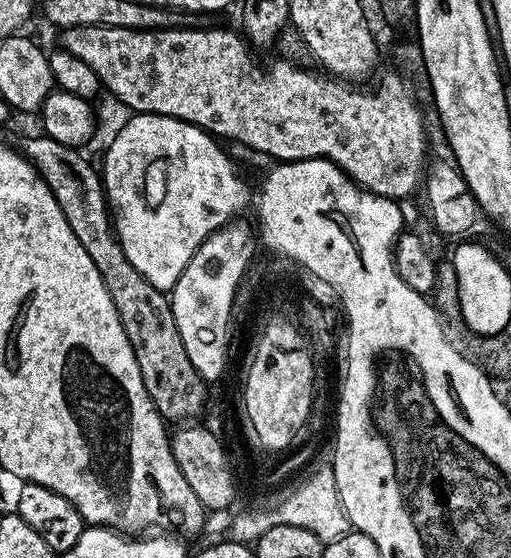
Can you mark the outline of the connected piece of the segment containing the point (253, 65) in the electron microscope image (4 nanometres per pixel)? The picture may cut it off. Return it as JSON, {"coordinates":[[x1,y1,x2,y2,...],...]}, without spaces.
{"coordinates":[[188,25,176,29,162,30,137,30,135,28,111,28,111,27,77,27,67,28,61,36,60,46,66,51,75,53,75,57,80,57,84,63,91,65,95,73,101,79,102,88,106,92,110,91,119,102,133,113,144,113,147,115,170,115,176,119,182,119,188,123,193,123,197,127,209,132,214,137,225,139,237,139,240,146,249,148,250,152,262,151,265,155,270,155,273,161,292,161,295,159,330,159,340,171,345,172,358,187,364,187,366,191,382,195,388,199,405,201,405,198,413,190,420,188,423,183,423,176,427,170,427,160,425,161,425,151,427,152,427,140,425,138,425,120,421,114,420,107,417,106,404,78,400,74,385,75,370,91,364,91,361,85,354,85,349,81,338,81,328,74,320,73,316,75,313,71,304,71,301,67,296,67,293,63,281,59,278,63,273,63,269,71,264,71,259,64,253,60,254,52,250,44,246,42,240,34,233,31,224,31,221,27,209,27,204,31,201,27]]}

